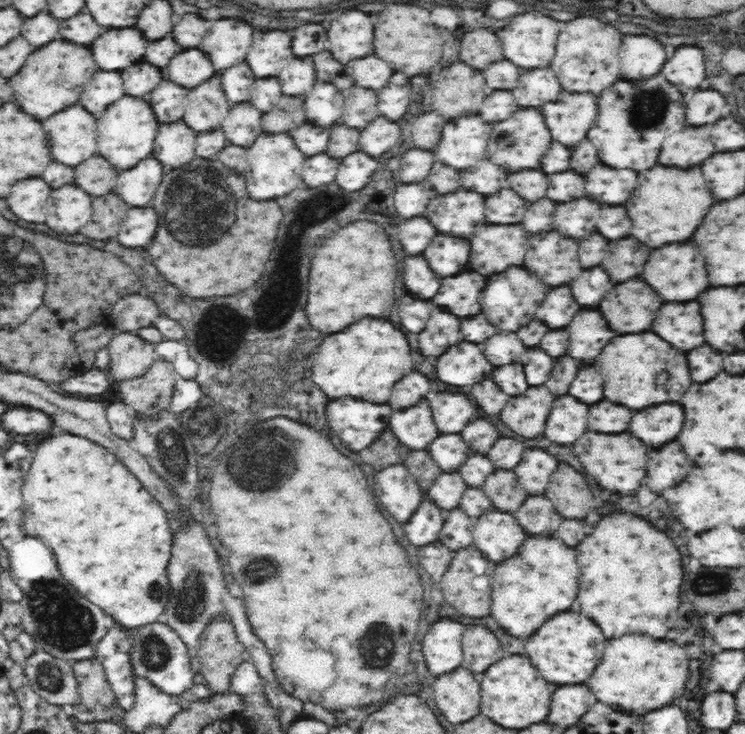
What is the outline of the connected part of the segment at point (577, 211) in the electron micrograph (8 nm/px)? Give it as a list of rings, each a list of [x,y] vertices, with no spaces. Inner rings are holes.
[[[588,198],[570,200],[566,204],[556,204],[554,210],[554,228],[572,238],[586,238],[592,232],[596,232],[596,220],[598,218],[598,204]]]

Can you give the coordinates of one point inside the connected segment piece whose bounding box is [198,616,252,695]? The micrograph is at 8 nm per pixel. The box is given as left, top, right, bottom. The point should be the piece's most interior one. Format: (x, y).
(221, 653)

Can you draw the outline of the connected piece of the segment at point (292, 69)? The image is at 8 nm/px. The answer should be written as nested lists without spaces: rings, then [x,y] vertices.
[[[292,58],[278,76],[282,92],[298,96],[314,86],[314,62],[310,58]]]

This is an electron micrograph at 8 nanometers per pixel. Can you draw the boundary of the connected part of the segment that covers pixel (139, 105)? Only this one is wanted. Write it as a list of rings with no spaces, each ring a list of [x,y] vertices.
[[[124,96],[112,106],[106,108],[96,120],[98,124],[98,146],[100,146],[100,156],[104,156],[114,168],[118,170],[128,170],[134,168],[140,160],[150,158],[152,154],[152,144],[158,132],[158,120],[150,108],[148,102],[134,98],[134,96]]]

